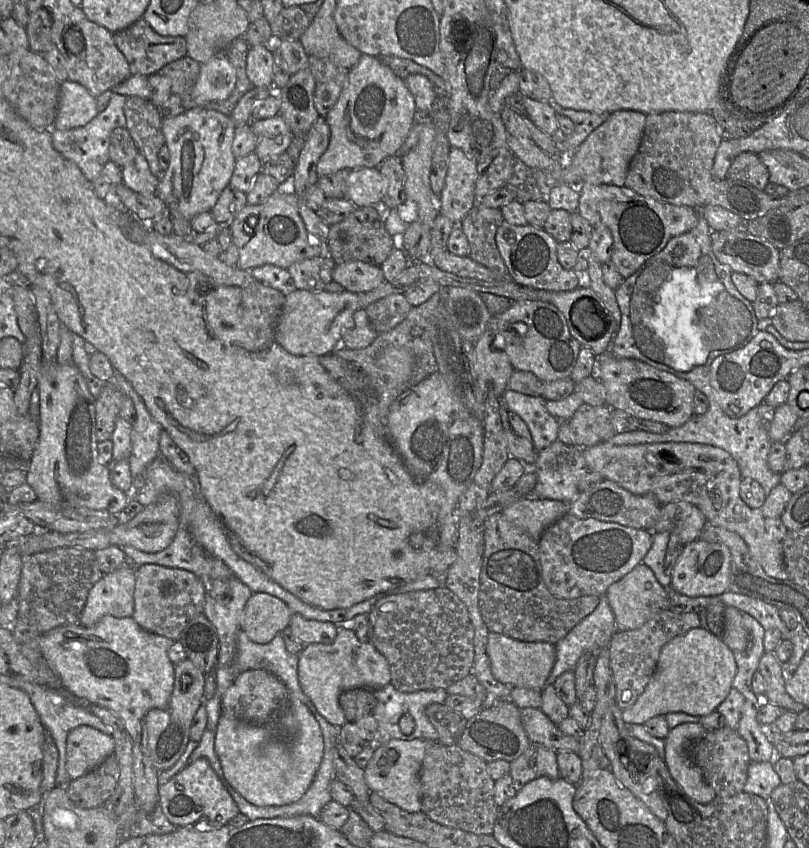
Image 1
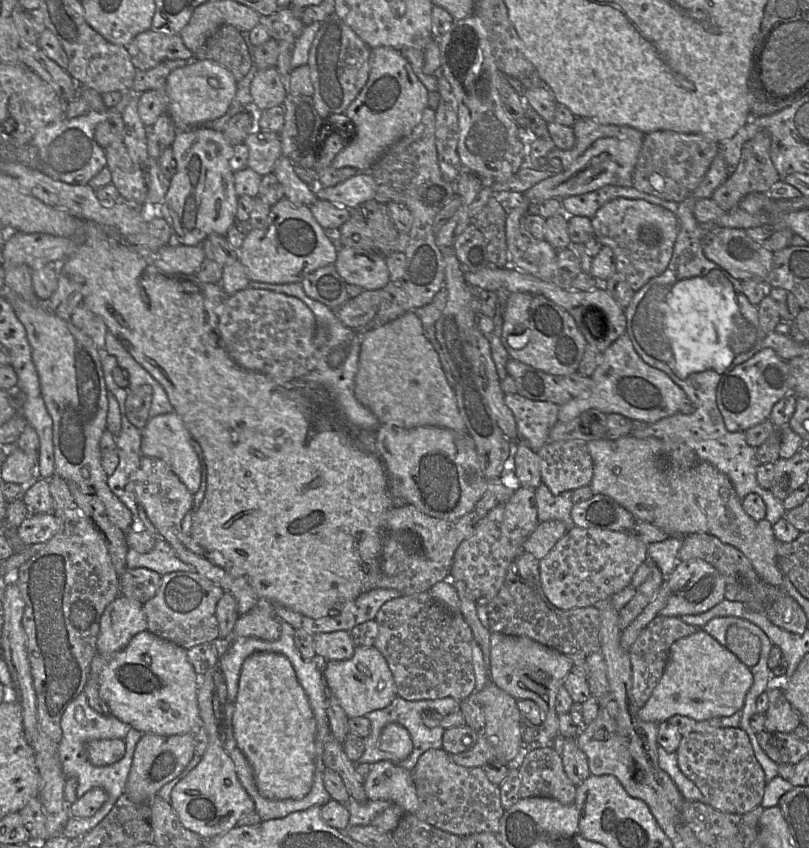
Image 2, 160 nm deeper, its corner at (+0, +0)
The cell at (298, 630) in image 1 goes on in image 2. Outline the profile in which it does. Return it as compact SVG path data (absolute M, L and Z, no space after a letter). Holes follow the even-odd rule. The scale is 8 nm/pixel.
M335 631L313 635L315 646L315 657L319 661L341 661L353 657L355 644L349 631Z

